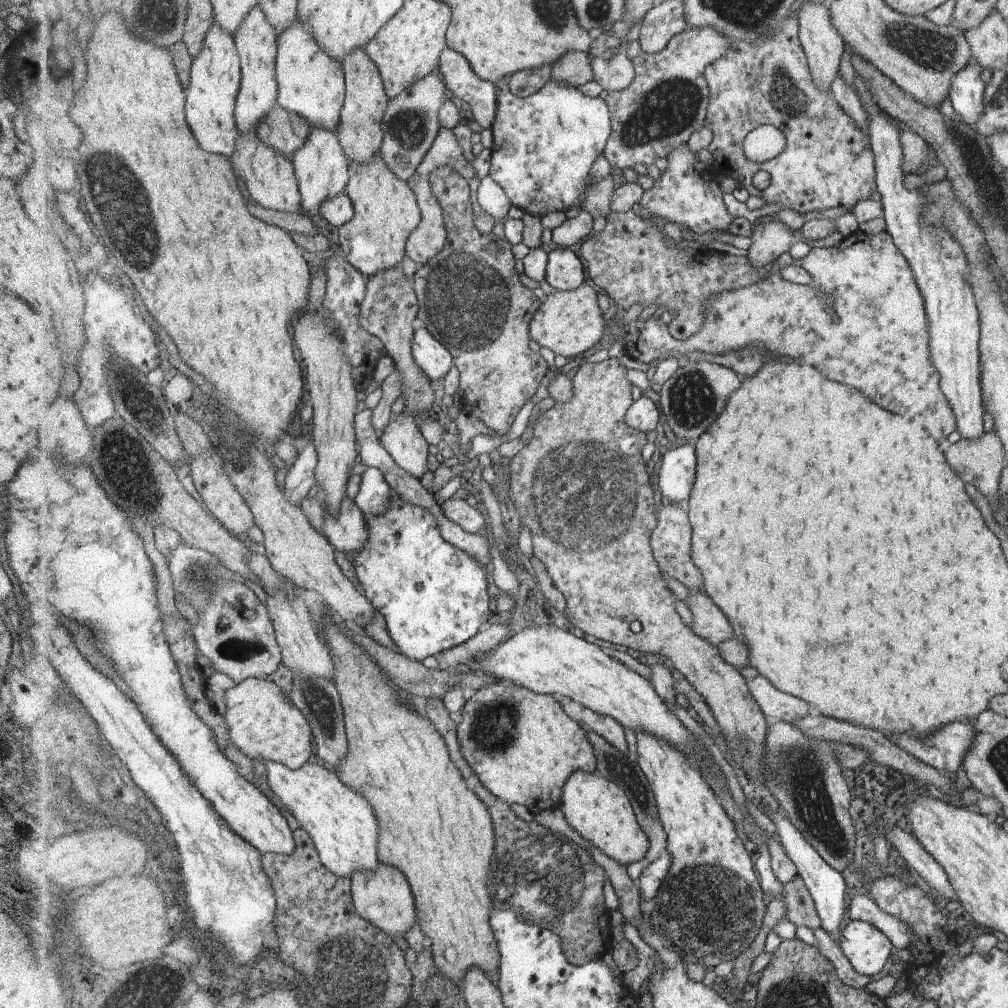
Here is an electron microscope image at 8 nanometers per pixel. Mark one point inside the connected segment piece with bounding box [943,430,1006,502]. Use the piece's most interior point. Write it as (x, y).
(974, 459)

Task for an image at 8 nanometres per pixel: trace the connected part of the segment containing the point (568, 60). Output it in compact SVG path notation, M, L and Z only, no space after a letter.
M569 52L552 66L550 80L581 86L594 79L592 60L587 52Z

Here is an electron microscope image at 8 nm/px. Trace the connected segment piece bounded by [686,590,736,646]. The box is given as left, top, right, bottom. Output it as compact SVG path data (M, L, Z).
M703 590L689 591L686 604L692 612L694 622L691 628L695 634L698 634L701 638L717 646L723 644L723 642L727 642L727 640L736 638L735 628L733 628L733 624L731 624L731 621L727 618L727 614L723 612L723 609L719 608L719 605L715 604L715 601Z

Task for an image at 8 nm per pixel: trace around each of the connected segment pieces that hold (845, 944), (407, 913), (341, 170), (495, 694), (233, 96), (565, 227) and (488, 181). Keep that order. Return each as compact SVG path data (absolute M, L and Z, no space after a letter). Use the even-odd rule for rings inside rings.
M848 920L838 944L854 969L869 976L883 972L891 952L891 944L883 932L862 920Z
M380 863L375 872L355 872L351 878L353 900L365 920L393 937L403 936L415 926L418 920L416 898L407 876L399 868Z
M312 128L311 135L307 138L306 144L303 144L295 152L293 160L302 196L303 211L309 212L313 218L319 217L323 220L321 204L325 200L331 200L331 198L335 198L335 196L339 196L341 192L344 192L350 180L351 162L347 158L345 150L343 150L337 130Z
M495 682L483 689L477 691L461 708L462 721L458 724L458 739L460 740L461 750L463 756L467 758L469 766L473 768L473 772L479 776L481 782L490 790L492 797L497 797L506 801L507 803L521 804L525 806L534 816L543 812L543 810L553 810L557 808L562 802L562 796L564 788L566 787L567 780L570 779L573 772L577 770L585 770L585 772L596 772L597 768L597 756L595 756L594 745L591 744L589 736L587 736L588 730L581 722L575 722L565 710L563 706L553 698L552 694L543 694L533 692L531 689L521 687L518 685L503 686L501 682Z
M215 21L207 32L201 54L192 59L191 82L186 91L186 116L199 144L215 154L231 158L240 130L236 121L238 96L242 90L242 57L234 36Z
M585 209L570 213L568 218L552 231L553 241L561 247L575 246L593 232L594 215Z
M490 173L481 181L478 200L481 208L494 220L504 221L511 215L512 202L509 200L507 192L503 190L503 186L499 182L495 182Z

